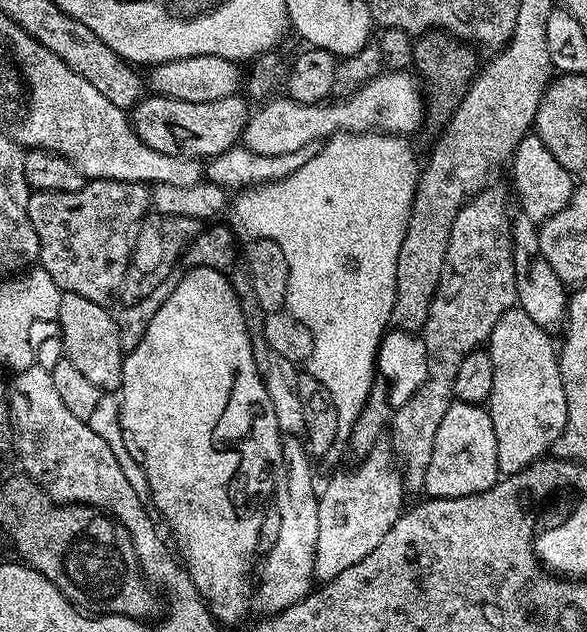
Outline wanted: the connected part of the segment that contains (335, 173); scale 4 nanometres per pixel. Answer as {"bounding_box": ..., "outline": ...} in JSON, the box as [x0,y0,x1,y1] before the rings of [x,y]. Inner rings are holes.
{"bounding_box":[236,132,418,464],"outline":[[[353,132],[351,134],[341,134],[329,137],[323,141],[321,149],[314,158],[306,161],[300,169],[294,170],[281,180],[273,180],[272,183],[263,183],[257,187],[249,187],[241,191],[240,197],[236,200],[236,220],[249,233],[253,240],[273,240],[282,246],[282,254],[286,254],[286,266],[288,267],[288,285],[286,286],[286,302],[284,308],[302,326],[310,330],[314,338],[314,350],[306,362],[307,375],[318,378],[322,386],[326,386],[330,393],[330,399],[334,401],[334,410],[338,410],[338,434],[334,438],[334,446],[322,457],[323,463],[336,464],[349,447],[351,430],[358,421],[358,416],[362,414],[363,407],[366,406],[367,396],[371,392],[373,381],[377,379],[377,356],[379,354],[380,341],[384,337],[392,324],[392,311],[395,300],[395,275],[397,273],[398,252],[402,247],[402,238],[406,234],[408,219],[412,213],[412,199],[416,193],[416,181],[418,179],[418,160],[412,153],[409,141],[402,136],[390,136],[379,132]]]}

